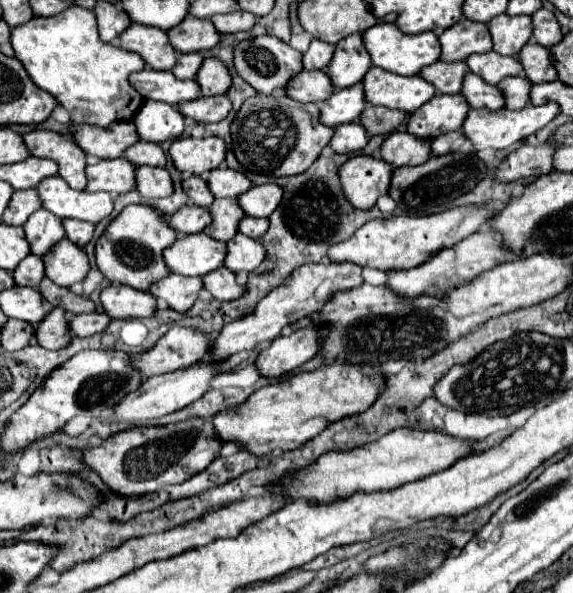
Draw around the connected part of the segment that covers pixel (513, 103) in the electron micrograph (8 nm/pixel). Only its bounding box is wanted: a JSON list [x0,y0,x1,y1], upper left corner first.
[498,77,532,109]

